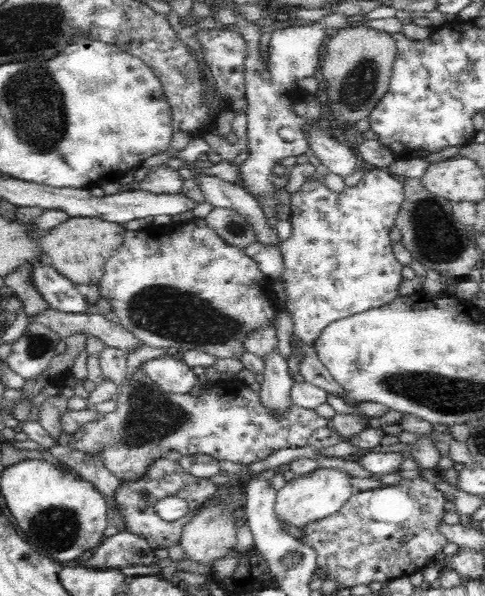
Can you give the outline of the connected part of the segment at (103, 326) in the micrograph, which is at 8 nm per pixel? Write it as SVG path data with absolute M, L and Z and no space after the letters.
M49 308L31 316L29 324L43 324L58 332L63 339L73 334L88 333L102 340L106 347L118 348L127 353L146 346L135 334L126 330L117 318L109 315L67 313Z

